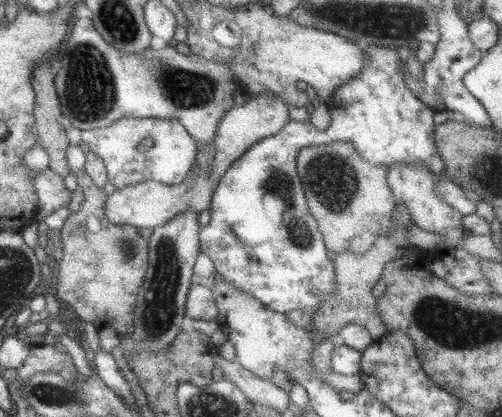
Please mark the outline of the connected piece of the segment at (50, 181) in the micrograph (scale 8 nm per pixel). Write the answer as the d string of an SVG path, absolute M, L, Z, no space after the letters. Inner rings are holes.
M49 168L40 171L33 178L35 194L38 198L35 221L43 221L51 212L67 206L71 193L63 185L63 179Z

